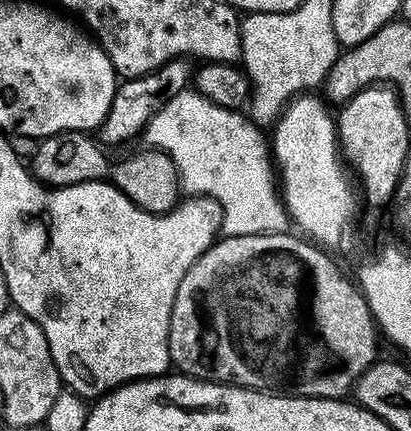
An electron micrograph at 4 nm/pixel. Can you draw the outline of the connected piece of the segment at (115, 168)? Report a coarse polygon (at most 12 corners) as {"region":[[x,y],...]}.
{"region":[[83,132],[37,141],[28,160],[47,187],[108,179],[138,208],[165,215],[180,198],[166,152],[110,164]]}

